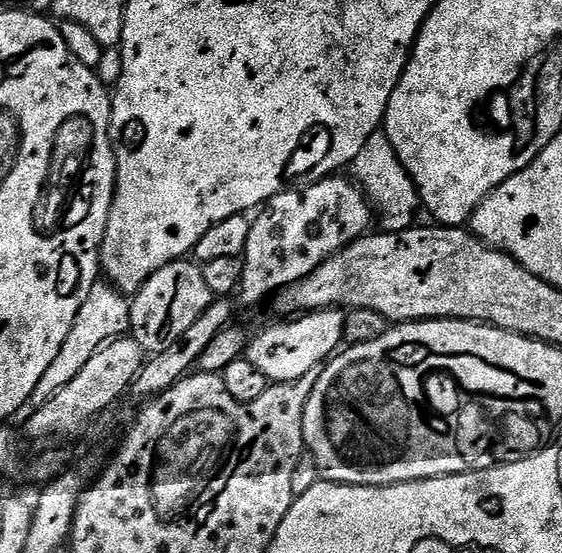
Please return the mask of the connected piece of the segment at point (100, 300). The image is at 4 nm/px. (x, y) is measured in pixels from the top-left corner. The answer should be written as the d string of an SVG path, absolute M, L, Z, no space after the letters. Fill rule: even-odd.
M96 282L93 290L89 290L89 298L85 298L73 322L69 338L65 338L61 350L57 350L57 358L53 358L53 366L49 366L49 370L45 370L45 378L37 382L37 390L33 390L30 403L35 406L44 404L50 396L57 394L57 390L61 390L61 386L69 386L69 382L73 382L73 378L81 374L85 362L89 362L89 358L93 358L93 354L97 354L99 348L113 340L126 337L130 330L131 300L114 284Z

